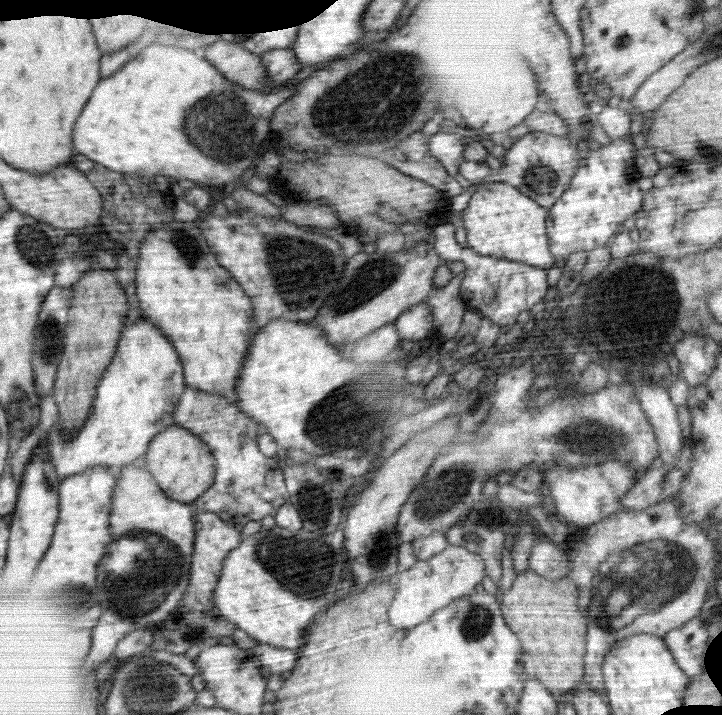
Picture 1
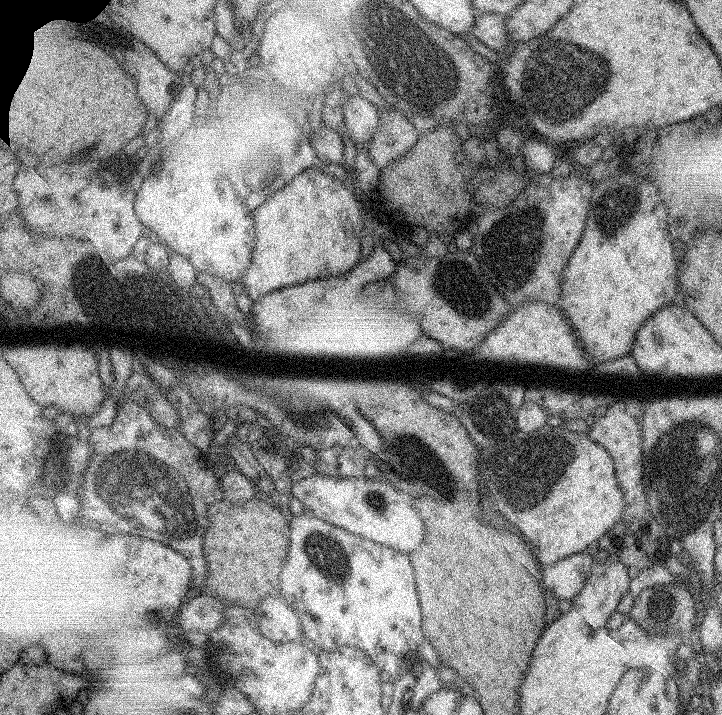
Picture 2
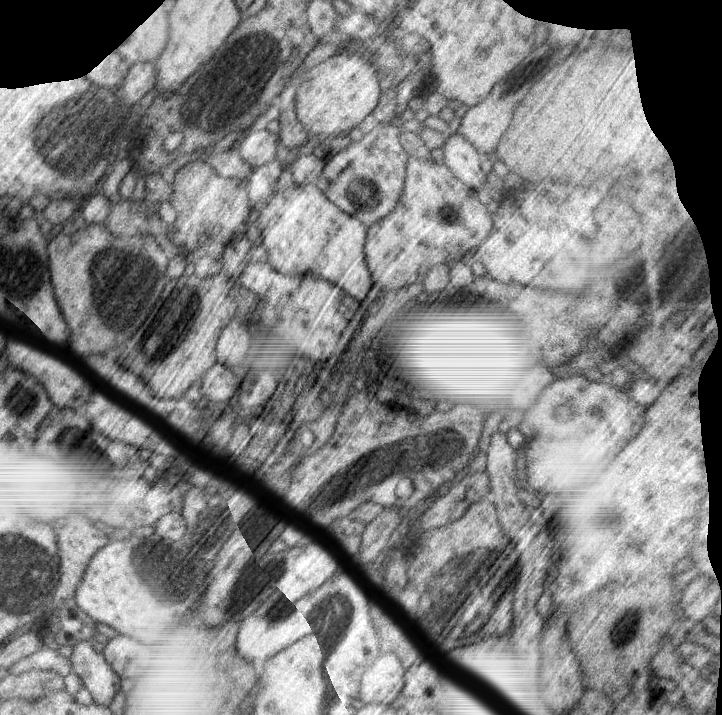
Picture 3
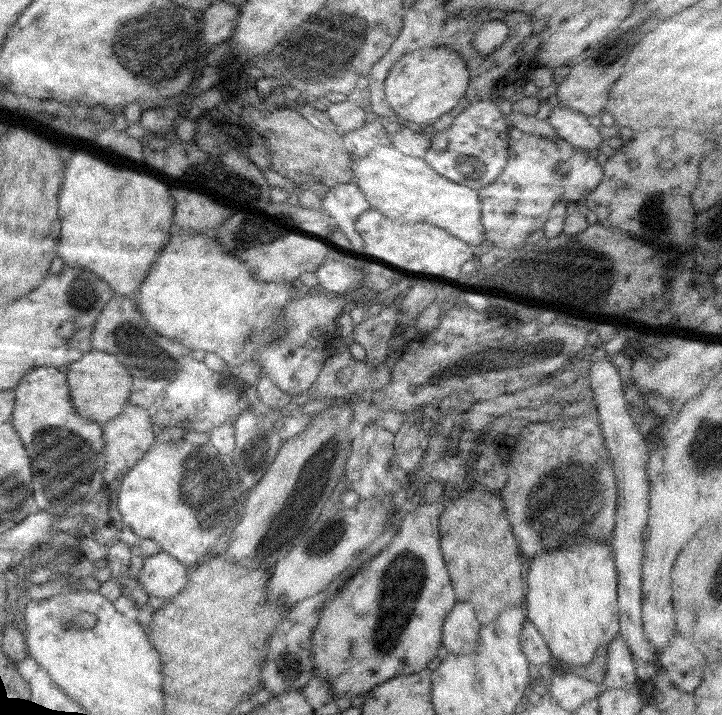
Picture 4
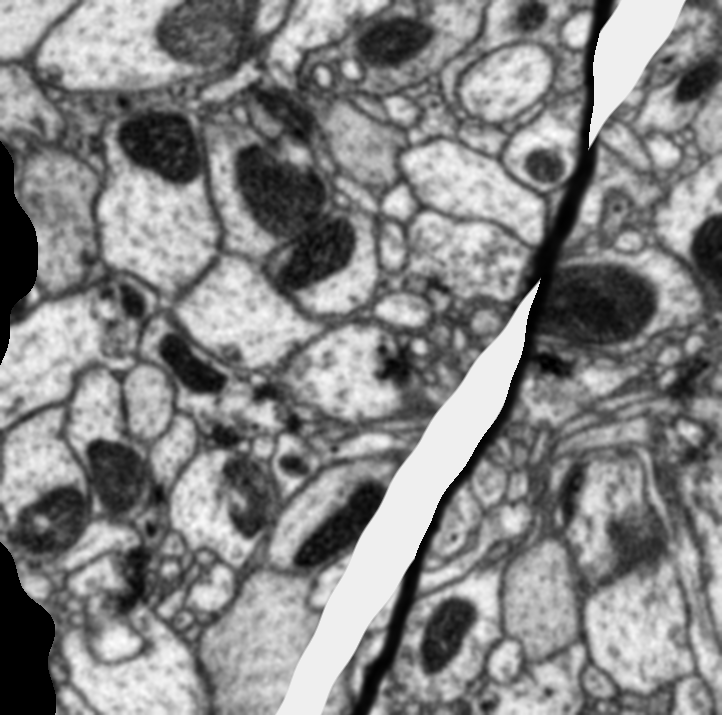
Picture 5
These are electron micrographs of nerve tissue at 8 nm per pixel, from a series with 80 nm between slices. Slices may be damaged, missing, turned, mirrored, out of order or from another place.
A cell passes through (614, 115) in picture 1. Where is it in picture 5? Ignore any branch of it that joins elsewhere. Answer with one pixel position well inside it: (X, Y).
(667, 157)

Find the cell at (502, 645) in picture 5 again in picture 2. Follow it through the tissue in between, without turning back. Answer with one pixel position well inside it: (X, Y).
(279, 622)

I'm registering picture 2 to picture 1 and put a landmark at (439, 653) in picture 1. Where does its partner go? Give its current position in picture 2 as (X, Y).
(370, 578)

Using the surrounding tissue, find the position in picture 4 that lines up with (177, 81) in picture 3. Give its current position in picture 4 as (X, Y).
(268, 28)

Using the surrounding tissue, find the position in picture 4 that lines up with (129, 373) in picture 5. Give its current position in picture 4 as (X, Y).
(72, 365)

